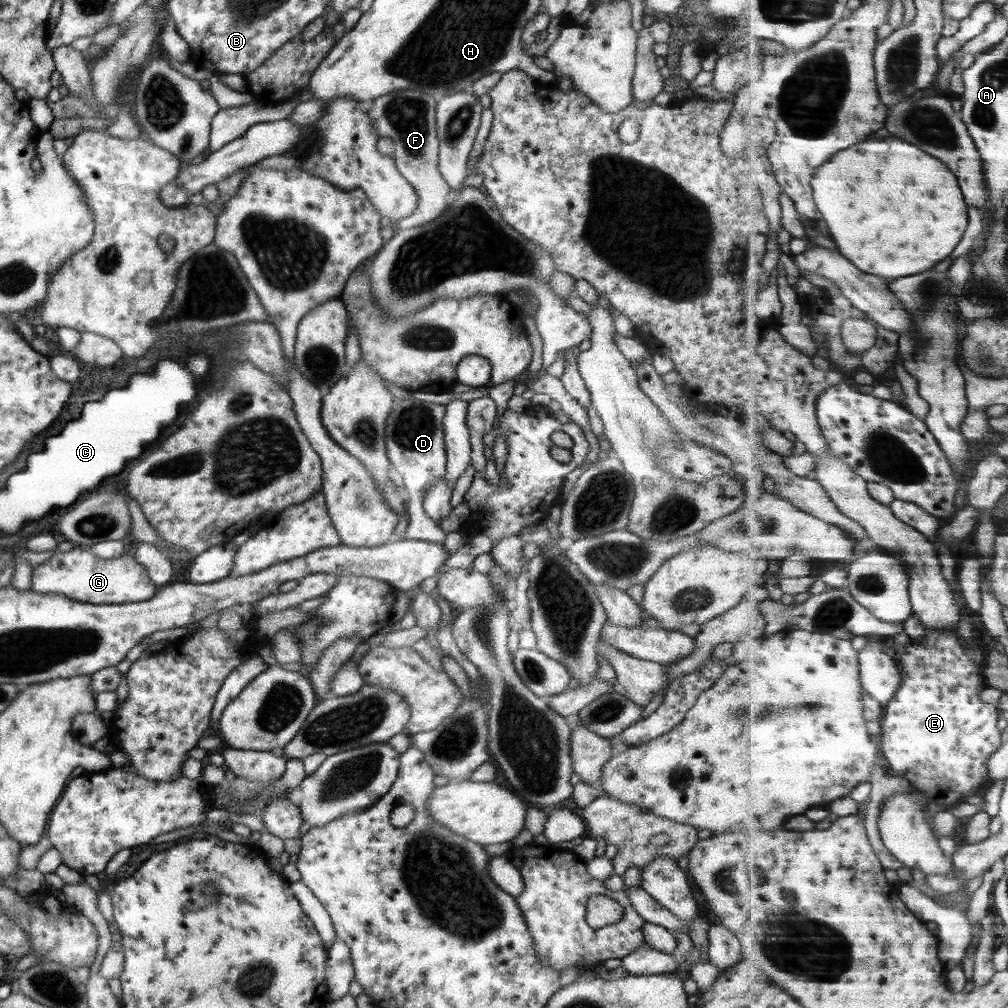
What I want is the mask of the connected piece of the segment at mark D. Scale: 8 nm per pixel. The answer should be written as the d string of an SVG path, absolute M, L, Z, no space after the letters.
M396 399L385 424L385 443L389 464L403 478L408 526L406 539L426 540L443 545L446 534L426 513L423 500L430 487L446 474L447 454L443 431L445 405L419 400Z

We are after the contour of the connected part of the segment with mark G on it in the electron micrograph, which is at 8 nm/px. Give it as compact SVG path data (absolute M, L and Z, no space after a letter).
M85 547L58 550L50 560L33 568L31 589L36 592L63 594L74 601L88 604L123 604L144 602L153 598L158 586L148 577L146 569L128 554L120 558L102 559Z

